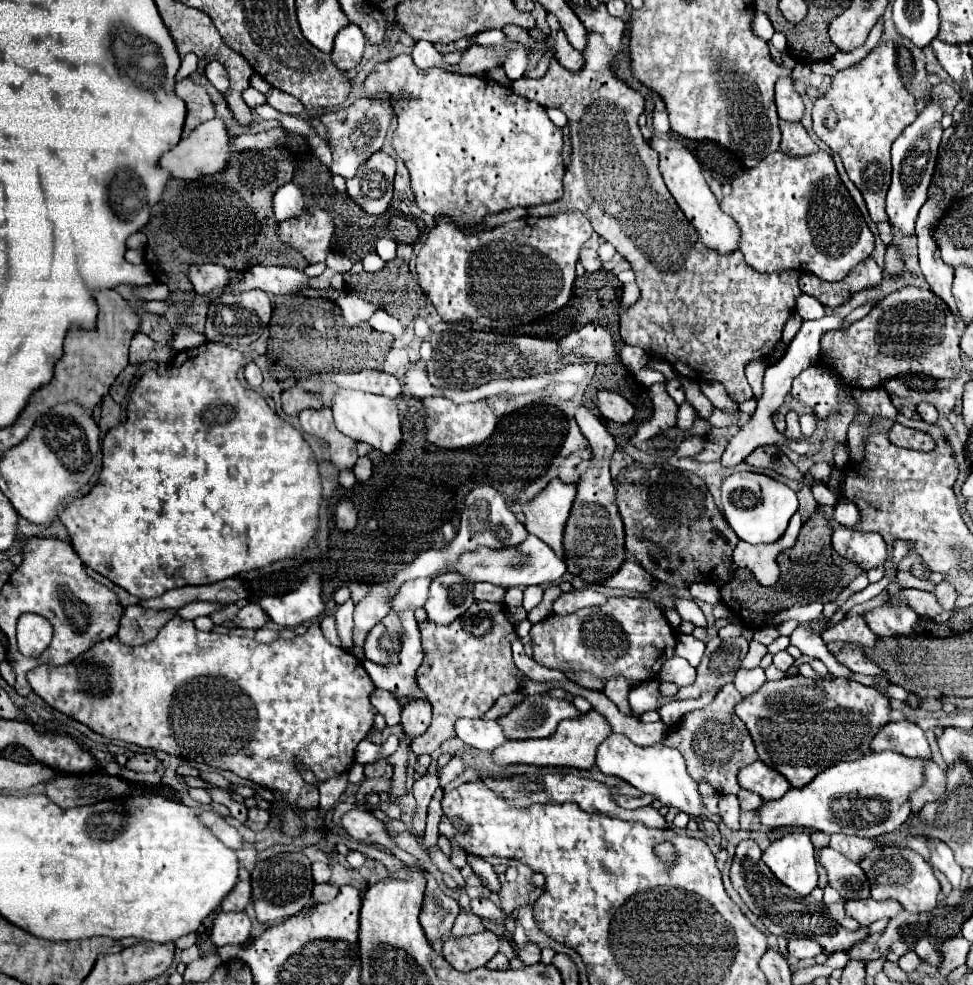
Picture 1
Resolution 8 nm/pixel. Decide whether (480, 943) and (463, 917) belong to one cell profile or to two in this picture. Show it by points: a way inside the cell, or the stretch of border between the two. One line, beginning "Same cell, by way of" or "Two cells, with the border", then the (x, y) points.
Two cells, with the border (451, 937), (470, 937), (474, 934), (486, 933), (489, 931)

